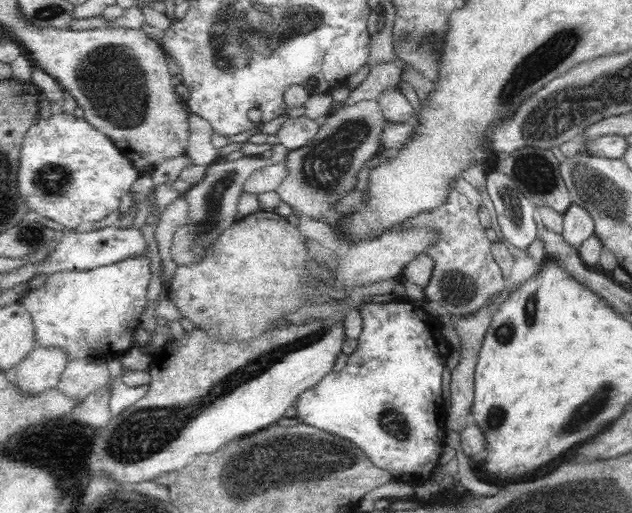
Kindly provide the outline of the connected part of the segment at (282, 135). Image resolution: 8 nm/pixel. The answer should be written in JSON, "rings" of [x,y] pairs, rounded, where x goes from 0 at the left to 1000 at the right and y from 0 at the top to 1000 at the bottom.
{"rings":[[[476,214],[476,226],[468,230],[457,228],[440,250],[437,265],[441,269],[441,277],[460,294],[487,281],[487,275],[494,273],[503,253],[505,246],[497,236],[497,230],[484,226]]]}

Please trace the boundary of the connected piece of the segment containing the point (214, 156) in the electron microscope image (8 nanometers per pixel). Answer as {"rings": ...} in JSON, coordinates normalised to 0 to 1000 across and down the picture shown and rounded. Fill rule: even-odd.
{"rings":[[[301,222],[297,230],[296,304],[310,320],[329,324],[348,312],[345,292],[335,283],[335,242],[315,222]]]}

